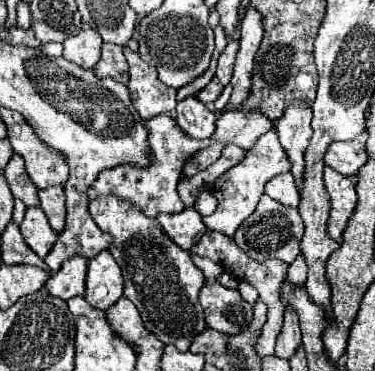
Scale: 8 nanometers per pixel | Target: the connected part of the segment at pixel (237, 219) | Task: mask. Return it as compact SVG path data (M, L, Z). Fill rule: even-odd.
M270 130L264 136L260 136L258 142L254 144L254 148L250 148L246 152L246 156L240 164L236 164L234 168L230 168L228 172L224 172L222 176L216 178L212 192L218 198L218 206L216 206L214 214L204 218L206 228L222 232L226 236L234 236L236 228L254 212L260 196L264 194L264 184L270 178L274 178L276 174L282 174L282 172L288 172L288 170L290 170L290 162L288 162L288 156L278 142L276 130Z

